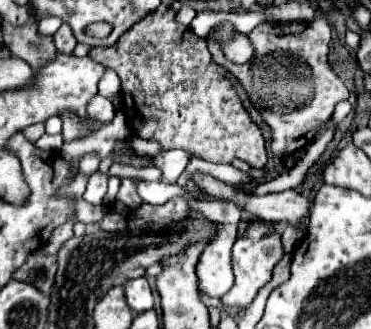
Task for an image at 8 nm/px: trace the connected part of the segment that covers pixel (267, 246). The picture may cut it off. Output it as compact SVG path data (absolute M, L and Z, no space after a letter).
M257 222L247 230L247 236L235 240L232 248L232 267L235 276L235 284L233 288L221 296L221 304L223 308L241 308L247 310L249 304L253 302L253 298L257 296L257 292L271 280L273 268L275 264L285 256L283 252L283 244L281 244L281 234L277 228L273 228L271 224L263 224Z

